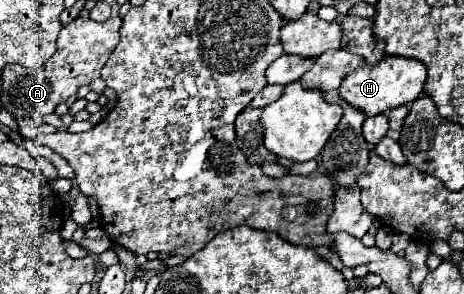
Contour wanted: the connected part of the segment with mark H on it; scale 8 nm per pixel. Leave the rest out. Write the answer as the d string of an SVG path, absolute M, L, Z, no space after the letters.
M385 57L375 67L365 65L347 75L347 79L343 79L339 87L339 97L347 101L351 107L363 111L367 117L375 117L399 105L413 103L421 95L425 79L427 79L427 69L423 67L423 63L407 57Z

